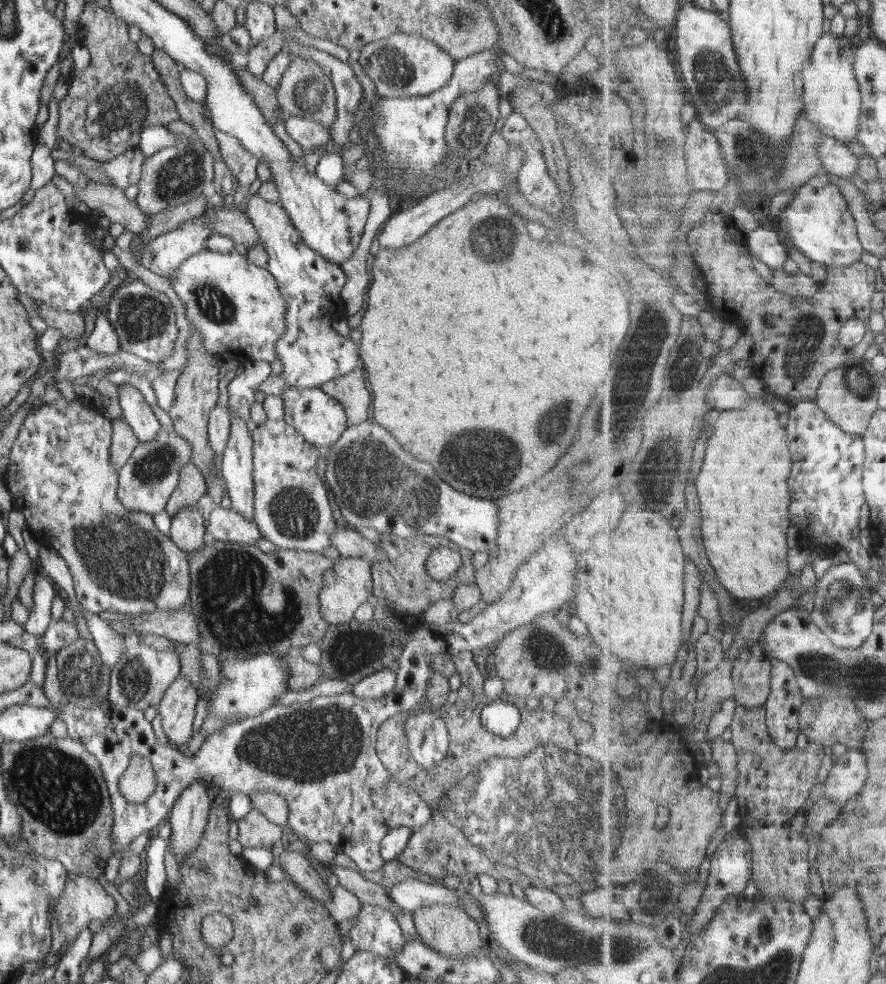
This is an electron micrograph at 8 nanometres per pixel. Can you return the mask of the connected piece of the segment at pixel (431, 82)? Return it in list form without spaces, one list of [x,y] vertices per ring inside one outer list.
[[[396,32],[364,46],[359,58],[360,65],[376,85],[382,97],[423,96],[446,86],[454,72],[455,61],[448,52],[422,36]]]

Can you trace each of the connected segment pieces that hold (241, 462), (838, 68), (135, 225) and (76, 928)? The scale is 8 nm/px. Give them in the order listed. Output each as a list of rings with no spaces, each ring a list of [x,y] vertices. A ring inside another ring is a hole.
[[[229,408],[229,412],[231,412],[231,430],[230,437],[224,450],[222,458],[222,464],[220,467],[221,477],[223,482],[225,483],[225,490],[228,490],[228,494],[230,494],[230,506],[232,506],[232,510],[237,514],[242,514],[245,520],[251,522],[254,520],[254,481],[253,481],[253,439],[251,438],[250,427],[247,426],[247,423],[244,420],[238,419],[233,414],[233,408]]]
[[[830,31],[820,38],[814,54],[806,62],[804,86],[806,86],[806,113],[820,125],[826,135],[840,138],[845,143],[858,140],[864,114],[864,93],[858,79],[856,38],[844,37]]]
[[[102,182],[88,183],[77,198],[92,211],[102,212],[109,223],[122,224],[128,230],[140,233],[148,229],[146,214],[140,210],[135,200],[126,196],[126,190],[107,186]]]
[[[67,874],[67,882],[65,891],[61,893],[61,897],[57,899],[54,919],[58,921],[61,931],[66,933],[67,943],[63,944],[58,953],[59,961],[65,955],[68,947],[74,942],[76,936],[92,921],[102,921],[103,923],[116,913],[116,902],[114,898],[106,892],[99,884],[96,877],[83,874]]]

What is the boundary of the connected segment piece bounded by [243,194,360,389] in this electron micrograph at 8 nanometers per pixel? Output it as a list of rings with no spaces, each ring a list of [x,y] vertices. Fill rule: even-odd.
[[[256,194],[248,198],[243,210],[258,232],[268,254],[268,272],[276,279],[278,291],[288,305],[286,332],[276,342],[276,358],[283,364],[279,378],[284,379],[289,387],[321,388],[329,380],[358,369],[360,360],[354,342],[333,328],[345,310],[340,291],[348,277],[341,265],[330,264],[324,256],[304,244],[286,209],[279,202],[264,200]]]

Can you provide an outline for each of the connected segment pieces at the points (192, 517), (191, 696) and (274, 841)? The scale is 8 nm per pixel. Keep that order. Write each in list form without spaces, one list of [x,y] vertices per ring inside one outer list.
[[[184,507],[172,518],[171,542],[186,554],[204,545],[205,524],[198,507]]]
[[[179,675],[156,706],[162,718],[164,734],[172,746],[186,744],[190,740],[198,698],[194,684]]]
[[[254,808],[243,819],[234,821],[233,836],[243,848],[277,847],[284,841],[284,833],[284,828]]]

